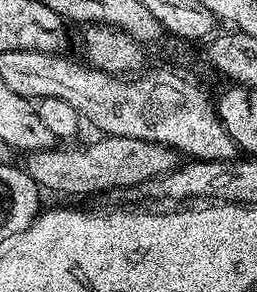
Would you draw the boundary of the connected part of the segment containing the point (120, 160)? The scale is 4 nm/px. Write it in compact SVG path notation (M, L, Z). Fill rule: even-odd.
M108 135L96 139L98 141L81 145L78 149L58 147L30 153L24 158L23 168L42 190L54 189L57 193L105 193L108 189L124 191L132 185L162 177L178 168L177 150L166 145Z

